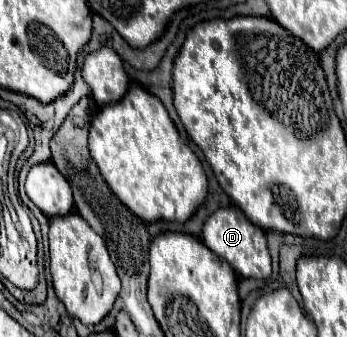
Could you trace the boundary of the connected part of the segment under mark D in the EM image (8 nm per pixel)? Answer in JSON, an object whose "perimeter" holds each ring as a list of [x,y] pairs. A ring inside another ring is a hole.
{"perimeter":[[[227,206],[215,210],[203,224],[203,242],[217,256],[227,260],[231,268],[241,278],[269,278],[271,276],[271,256],[267,248],[265,232],[251,224],[247,216],[237,206]]]}

